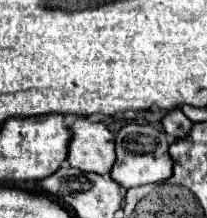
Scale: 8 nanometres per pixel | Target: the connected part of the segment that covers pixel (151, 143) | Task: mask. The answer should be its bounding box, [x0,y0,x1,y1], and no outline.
[111,123,171,189]

